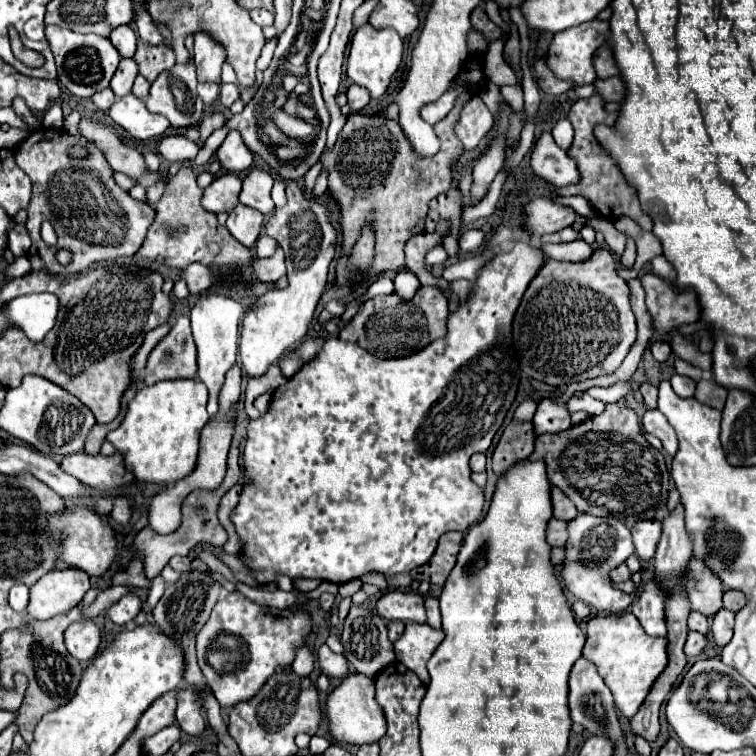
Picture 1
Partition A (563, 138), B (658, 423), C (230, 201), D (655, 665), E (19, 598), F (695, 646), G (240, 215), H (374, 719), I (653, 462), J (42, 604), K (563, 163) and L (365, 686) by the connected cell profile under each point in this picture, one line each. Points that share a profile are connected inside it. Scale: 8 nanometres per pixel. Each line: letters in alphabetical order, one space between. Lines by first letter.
A
B
C
D
E
F
G
H L
I
J
K

